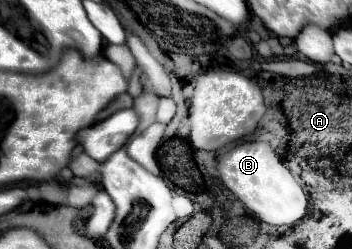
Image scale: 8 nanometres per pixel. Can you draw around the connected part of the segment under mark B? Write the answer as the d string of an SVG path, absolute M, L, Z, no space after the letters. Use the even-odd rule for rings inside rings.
M247 141L219 157L221 183L259 219L269 225L295 225L307 215L309 195L297 177L285 167L275 149L265 141ZM297 203L297 205L295 205ZM297 207L297 213L293 213Z

